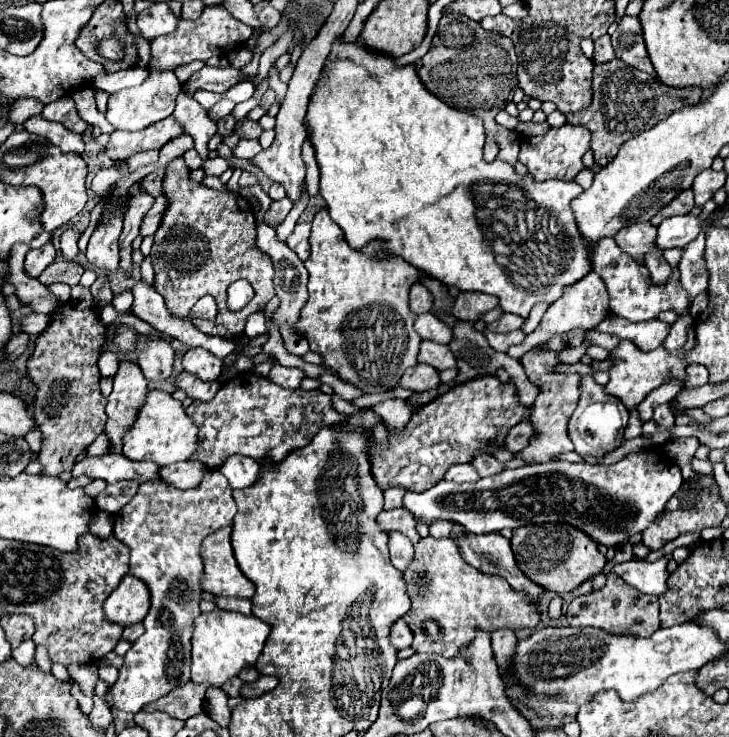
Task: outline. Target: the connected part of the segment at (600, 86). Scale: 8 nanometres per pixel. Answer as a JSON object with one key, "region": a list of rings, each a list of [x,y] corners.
{"region":[[[613,59],[603,65],[595,65],[593,71],[593,103],[587,109],[567,115],[567,123],[585,125],[591,131],[591,149],[599,165],[607,165],[617,155],[619,147],[643,133],[645,129],[655,127],[655,123],[667,119],[675,109],[683,105],[695,105],[703,97],[701,87],[671,87],[655,79],[649,79],[647,73],[637,71],[625,65],[619,59]]]}

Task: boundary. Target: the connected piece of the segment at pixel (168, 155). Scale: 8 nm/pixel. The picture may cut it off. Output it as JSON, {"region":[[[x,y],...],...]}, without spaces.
{"region":[[[183,133],[183,137],[175,137],[175,141],[167,141],[167,145],[163,145],[159,161],[161,165],[167,165],[169,161],[173,161],[175,157],[181,157],[189,149],[193,149],[193,137]]]}

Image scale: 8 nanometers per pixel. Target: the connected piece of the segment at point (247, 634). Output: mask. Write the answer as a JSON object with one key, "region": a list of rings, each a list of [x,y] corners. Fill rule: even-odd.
{"region":[[[211,611],[201,613],[195,619],[193,631],[193,651],[191,651],[191,681],[209,683],[211,687],[221,687],[227,679],[233,679],[241,669],[257,663],[259,653],[271,633],[271,627],[257,619],[255,615],[241,615],[233,611]]]}

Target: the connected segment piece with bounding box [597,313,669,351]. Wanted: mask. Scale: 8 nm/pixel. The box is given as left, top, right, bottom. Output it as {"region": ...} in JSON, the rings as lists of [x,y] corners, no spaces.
{"region":[[[609,313],[609,317],[603,319],[601,325],[597,325],[597,331],[616,335],[619,339],[631,340],[643,351],[661,347],[665,337],[669,335],[665,333],[665,329],[669,329],[669,325],[659,319],[629,323],[629,321],[623,321],[623,317],[615,317],[613,313]]]}

